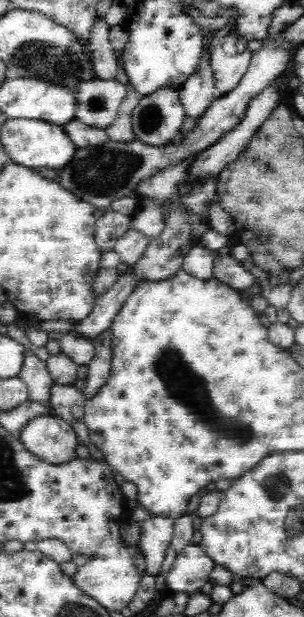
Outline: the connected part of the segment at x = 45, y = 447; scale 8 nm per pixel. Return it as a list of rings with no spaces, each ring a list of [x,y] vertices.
[[[51,413],[31,419],[19,437],[30,453],[47,463],[60,465],[77,459],[77,429]]]

